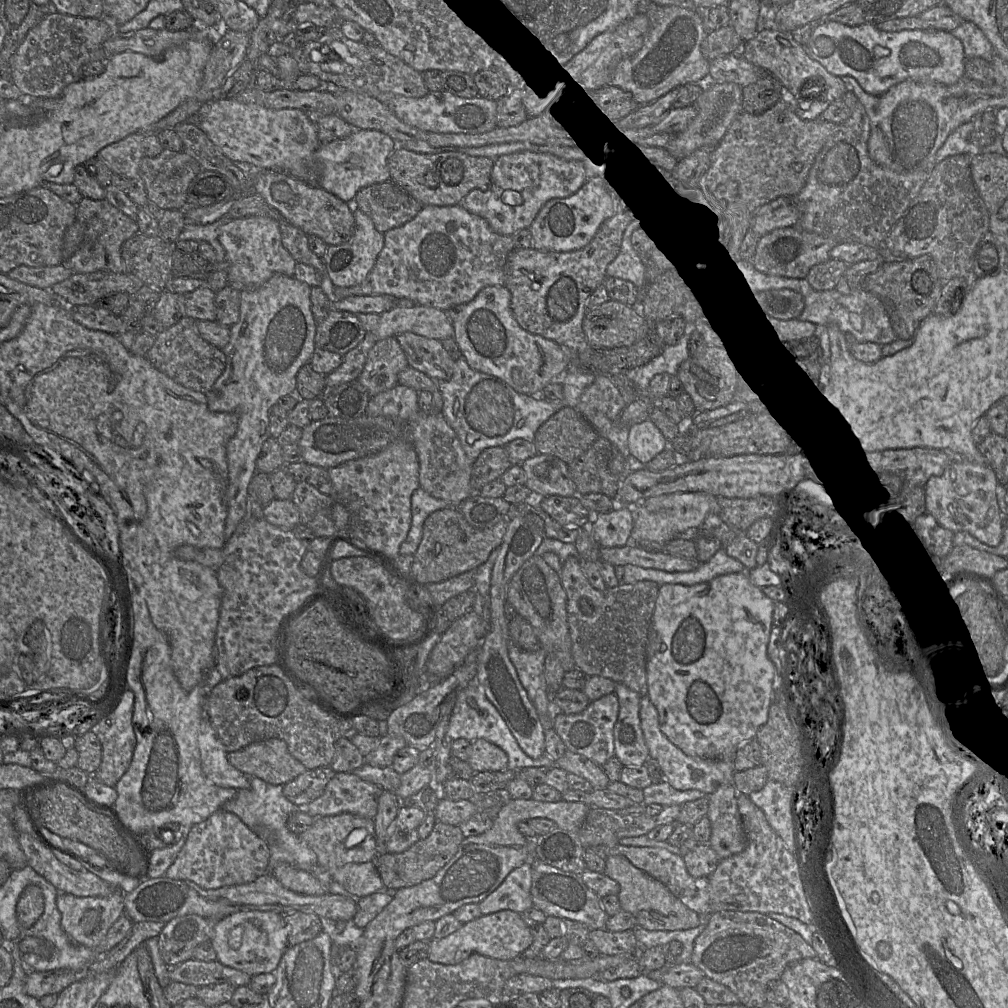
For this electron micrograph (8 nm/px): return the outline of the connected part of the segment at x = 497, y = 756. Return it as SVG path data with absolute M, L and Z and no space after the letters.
M475 739L471 741L468 764L477 772L496 772L508 769L508 757L497 745L485 740Z

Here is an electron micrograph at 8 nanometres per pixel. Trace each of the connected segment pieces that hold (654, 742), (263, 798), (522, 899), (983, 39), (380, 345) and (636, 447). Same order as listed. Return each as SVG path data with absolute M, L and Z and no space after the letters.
M648 695L641 697L639 714L641 729L649 751L649 758L658 764L664 780L673 788L681 791L695 789L703 792L705 795L710 795L723 784L733 784L735 770L732 760L711 760L689 756L667 738L660 729L657 709L650 701Z
M250 777L250 787L239 789L232 799L222 805L221 809L237 815L248 828L268 844L269 873L278 863L282 862L306 871L318 869L318 858L315 852L287 826L289 815L303 808L284 796L283 785L273 785L258 777Z
M526 861L512 870L503 882L478 903L482 915L501 910L523 914L533 906L531 899L532 861Z
M963 21L950 33L962 42L966 58L979 57L990 62L995 55L991 42L973 22Z
M395 337L378 340L368 353L364 369L357 380L373 397L395 387L398 375L409 366L406 354Z
M651 419L631 426L628 441L631 455L644 464L669 447L668 440Z

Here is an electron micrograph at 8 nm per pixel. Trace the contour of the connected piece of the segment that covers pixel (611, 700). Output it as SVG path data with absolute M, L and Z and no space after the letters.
M615 693L607 694L577 714L556 714L553 728L563 741L566 750L580 754L602 767L614 753L613 729L619 713L619 702Z

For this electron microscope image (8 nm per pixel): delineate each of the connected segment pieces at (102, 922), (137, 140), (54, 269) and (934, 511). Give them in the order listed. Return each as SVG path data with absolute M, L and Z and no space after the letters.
M114 889L106 897L76 897L58 893L56 903L61 913L61 927L78 944L96 948L105 938L114 922L124 914L124 892Z
M138 133L131 134L121 141L104 147L98 153L113 174L124 175L132 180L139 177L139 167L142 158L142 141L144 136Z
M59 264L39 268L19 266L11 270L7 275L11 279L29 286L50 290L53 285L70 278L73 274L75 273L71 269Z
M956 459L941 475L926 482L923 513L952 532L967 532L986 545L997 546L1002 538L1004 516L997 504L996 485L996 475L989 464L979 465Z

